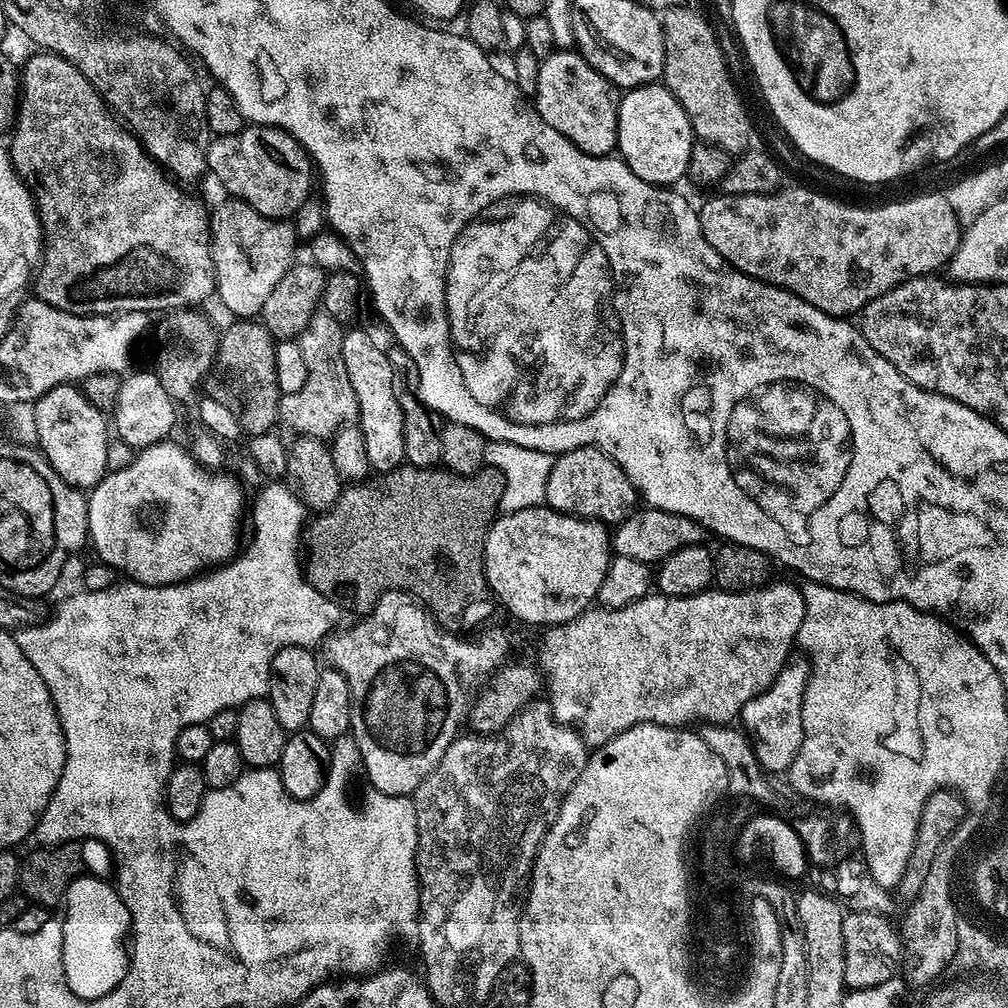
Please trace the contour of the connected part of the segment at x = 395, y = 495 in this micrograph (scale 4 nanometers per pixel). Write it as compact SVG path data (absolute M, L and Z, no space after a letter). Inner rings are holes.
M405 463L403 466L390 470L389 472L377 475L375 478L361 479L359 482L352 482L341 491L339 498L332 504L332 507L323 513L324 516L320 520L320 533L317 534L317 544L313 546L312 553L307 553L306 556L306 575L308 580L313 584L319 592L326 598L336 601L341 609L348 610L348 608L364 608L363 610L370 610L380 599L383 592L391 590L403 590L411 594L431 615L434 617L439 627L457 634L468 634L475 624L480 624L484 620L484 616L480 612L468 612L467 600L472 600L476 596L476 591L479 590L480 584L485 583L484 566L482 557L484 554L484 539L487 538L488 532L492 529L492 522L494 519L494 504L487 500L484 496L468 496L472 492L472 488L476 488L485 480L488 484L493 484L496 490L504 487L504 479L497 468L489 468L487 466L479 468L474 474L469 476L460 476L456 472L449 472L443 467L437 466L435 468L416 468L410 463ZM455 540L460 540L460 581L457 582L456 588L448 580L443 580L440 576L435 576L432 573L432 564L428 559L431 558L432 552L436 552L439 548L444 548L447 544L452 544Z

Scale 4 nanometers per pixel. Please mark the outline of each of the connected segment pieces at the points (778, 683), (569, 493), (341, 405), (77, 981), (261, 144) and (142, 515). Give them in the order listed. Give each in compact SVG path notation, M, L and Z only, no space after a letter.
M799 659L785 664L765 692L758 693L746 702L746 706L742 706L738 717L756 749L756 761L768 774L787 773L802 746L802 698L808 681L808 662L807 659Z
M589 446L559 453L553 459L550 478L546 478L544 504L571 516L581 516L583 520L599 520L605 526L615 526L637 507L638 493L630 478L626 478L624 471L601 448Z
M317 310L315 314L310 318L310 322L304 327L302 331L298 334L298 339L300 342L300 349L302 350L302 358L306 361L306 383L302 385L302 390L298 390L294 394L283 394L280 397L280 414L279 419L281 421L285 420L290 427L293 428L293 433L299 434L301 436L314 436L319 440L327 441L329 438L333 437L339 428L343 427L344 424L355 421L357 419L356 411L358 410L358 398L354 398L354 386L350 386L350 374L346 374L346 362L342 358L342 346L344 345L344 337L346 335L346 328L340 325L341 317L339 315L333 314L328 310Z
M80 874L77 875L70 881L66 893L64 895L64 901L62 906L65 906L64 912L62 912L63 919L63 966L65 972L66 982L71 990L71 992L76 996L80 997L83 1000L89 1002L95 1002L96 999L102 998L105 996L109 997L113 989L121 984L122 978L125 977L126 972L128 971L128 961L130 959L130 954L126 945L126 939L131 931L132 916L129 913L129 908L125 906L125 903L122 902L119 892L116 891L115 885L108 881L105 877L98 877L89 874Z
M253 124L238 132L209 139L206 168L220 179L229 197L244 200L263 216L292 218L310 198L314 184L314 165L301 146L286 129L271 124Z
M175 439L160 440L157 444L151 444L149 448L142 448L136 452L134 462L130 466L109 471L97 482L95 488L91 489L87 497L88 502L88 535L90 544L96 547L96 552L101 561L116 569L117 573L124 572L129 581L138 584L176 584L180 580L191 580L193 576L219 566L237 555L236 539L240 536L240 515L245 515L244 492L240 484L232 476L227 476L224 470L209 470L192 455L187 447L175 444Z

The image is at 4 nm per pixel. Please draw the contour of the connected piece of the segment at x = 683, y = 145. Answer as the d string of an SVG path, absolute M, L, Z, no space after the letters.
M663 83L642 84L621 95L616 148L628 169L638 174L638 178L661 186L675 185L675 180L683 181L688 175L693 143L690 118Z

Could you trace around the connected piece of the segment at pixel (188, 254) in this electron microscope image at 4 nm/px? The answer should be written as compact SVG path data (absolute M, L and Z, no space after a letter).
M40 50L37 56L32 56L28 61L25 62L24 68L22 64L22 71L18 76L18 111L14 121L14 131L11 133L12 144L10 143L10 151L12 154L12 165L16 167L20 175L28 178L33 176L36 179L36 184L34 183L34 192L36 195L36 206L40 210L40 226L44 230L44 250L42 253L42 263L38 268L38 284L40 280L40 292L38 292L39 299L45 300L46 303L59 305L64 309L75 309L76 304L104 304L107 300L128 300L131 296L141 296L144 300L161 300L164 304L169 304L169 309L176 310L181 306L192 306L192 304L203 298L206 292L206 270L208 271L208 255L210 252L210 245L212 243L212 226L210 223L210 212L206 207L204 209L204 204L200 200L195 200L192 196L187 196L182 189L179 188L181 185L179 183L173 182L166 175L165 169L161 168L159 164L156 163L155 159L146 151L143 144L140 143L139 136L135 132L129 130L113 113L110 111L109 105L106 103L103 95L98 91L97 85L93 83L91 79L88 79L84 73L80 72L72 61L67 60L65 56L57 56L55 52L51 50Z

